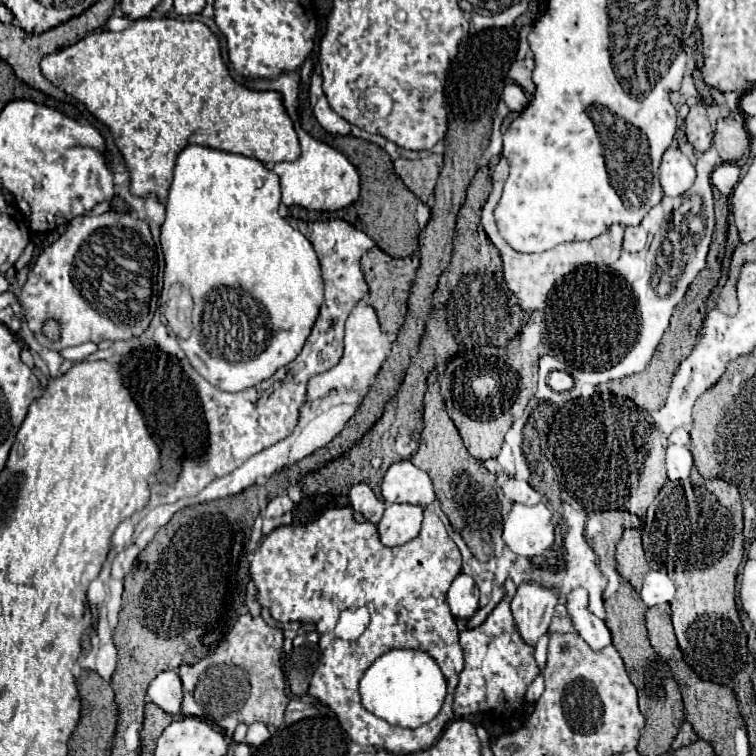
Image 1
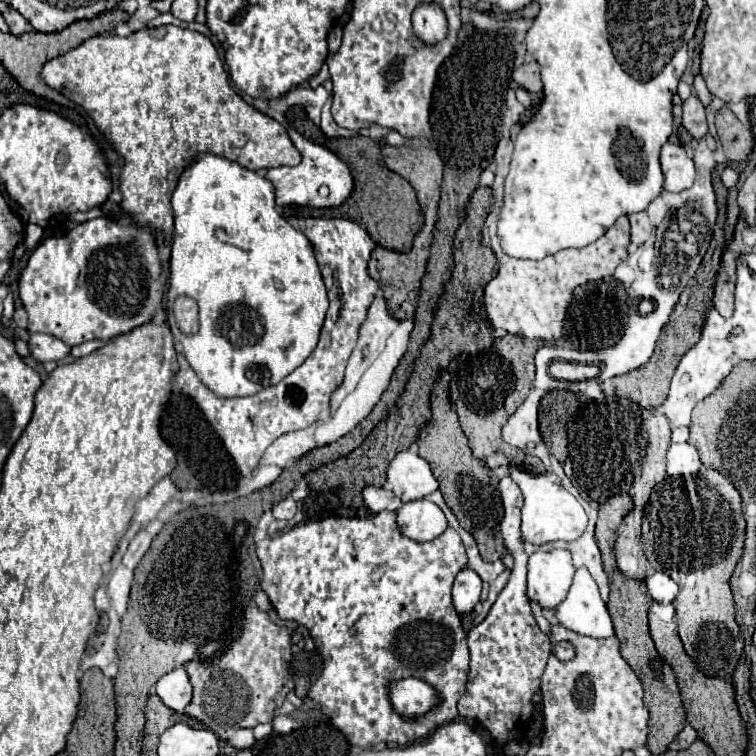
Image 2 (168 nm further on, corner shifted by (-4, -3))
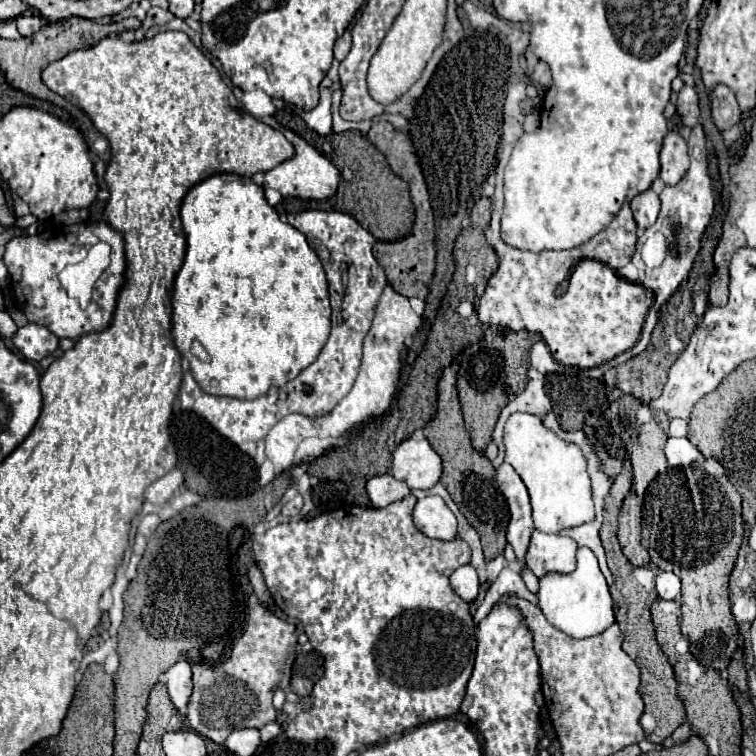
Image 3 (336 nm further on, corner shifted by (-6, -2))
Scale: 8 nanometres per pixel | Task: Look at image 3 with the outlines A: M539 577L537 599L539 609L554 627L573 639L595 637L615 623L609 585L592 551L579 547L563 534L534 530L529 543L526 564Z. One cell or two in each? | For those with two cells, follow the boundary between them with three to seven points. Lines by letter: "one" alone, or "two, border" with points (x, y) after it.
A: two, border (579, 547), (575, 552), (575, 568), (571, 572), (566, 574), (547, 573), (539, 578)

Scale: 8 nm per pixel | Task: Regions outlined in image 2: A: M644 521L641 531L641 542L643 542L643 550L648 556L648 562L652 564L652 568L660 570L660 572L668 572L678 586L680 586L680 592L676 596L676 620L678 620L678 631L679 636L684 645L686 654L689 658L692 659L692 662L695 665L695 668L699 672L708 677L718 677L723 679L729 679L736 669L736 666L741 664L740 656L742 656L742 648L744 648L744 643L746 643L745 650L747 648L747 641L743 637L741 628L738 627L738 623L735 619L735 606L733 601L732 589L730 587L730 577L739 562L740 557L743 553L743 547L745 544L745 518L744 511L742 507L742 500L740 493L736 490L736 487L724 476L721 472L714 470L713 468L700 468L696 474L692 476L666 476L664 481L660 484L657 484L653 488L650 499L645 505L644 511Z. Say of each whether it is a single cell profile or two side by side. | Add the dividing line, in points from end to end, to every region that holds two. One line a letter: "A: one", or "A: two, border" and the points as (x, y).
A: one

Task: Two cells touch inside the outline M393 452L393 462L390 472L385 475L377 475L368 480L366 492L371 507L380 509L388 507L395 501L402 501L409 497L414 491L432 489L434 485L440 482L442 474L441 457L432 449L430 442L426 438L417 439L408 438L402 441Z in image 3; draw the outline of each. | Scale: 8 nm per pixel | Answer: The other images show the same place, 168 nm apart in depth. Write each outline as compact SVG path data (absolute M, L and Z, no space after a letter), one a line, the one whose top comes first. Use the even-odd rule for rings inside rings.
M408 438L397 447L396 451L393 452L392 468L389 472L392 477L401 483L406 483L406 486L413 492L432 489L434 485L440 482L442 474L441 457L432 449L426 438L419 441Z
M386 473L385 475L377 475L368 480L366 485L366 492L371 507L380 509L388 507L388 505L395 501L402 501L405 497L409 497L413 491L406 486L406 483L397 481L392 474Z

